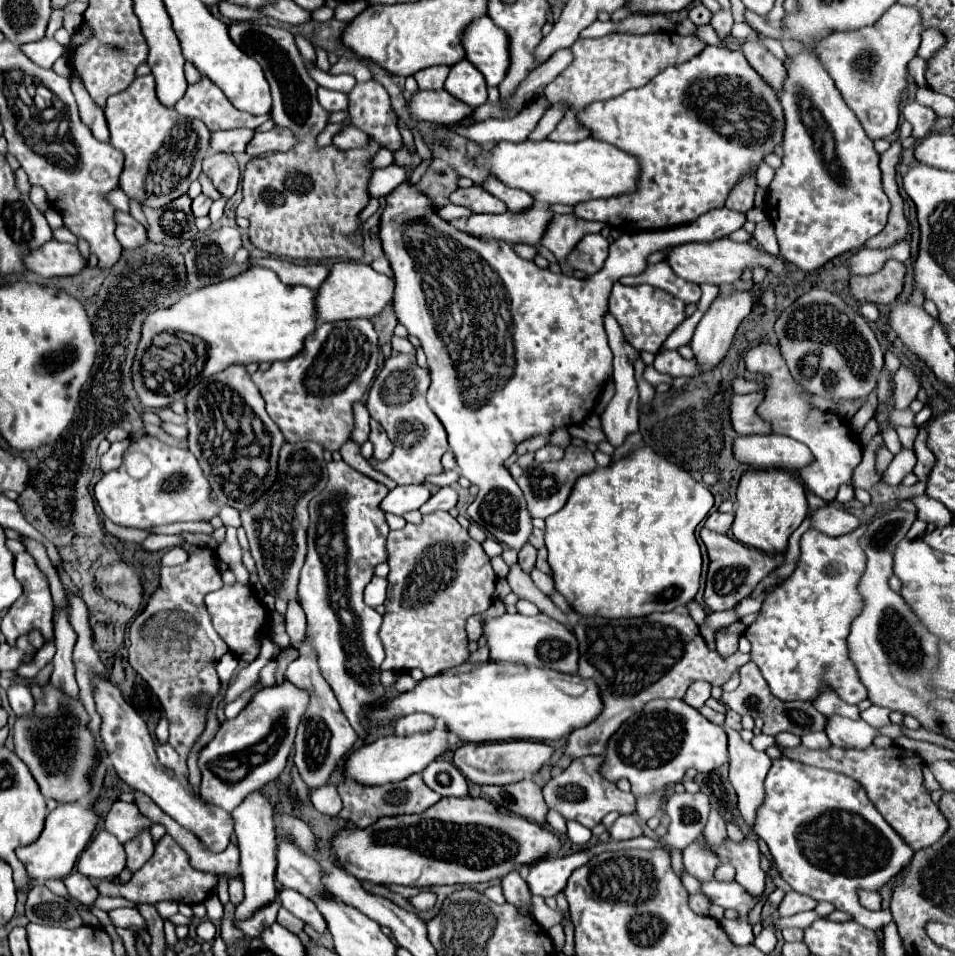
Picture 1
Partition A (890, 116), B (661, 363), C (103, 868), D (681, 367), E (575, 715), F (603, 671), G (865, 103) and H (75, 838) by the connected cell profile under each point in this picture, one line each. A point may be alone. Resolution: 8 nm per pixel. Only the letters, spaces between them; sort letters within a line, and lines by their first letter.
A G
B D
C
E
F
H

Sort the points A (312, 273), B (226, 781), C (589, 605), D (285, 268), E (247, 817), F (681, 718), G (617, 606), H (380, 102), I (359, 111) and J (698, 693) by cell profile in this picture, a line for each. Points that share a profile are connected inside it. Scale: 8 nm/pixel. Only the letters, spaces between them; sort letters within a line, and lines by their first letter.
A D
B
C G
E
F
H I
J

